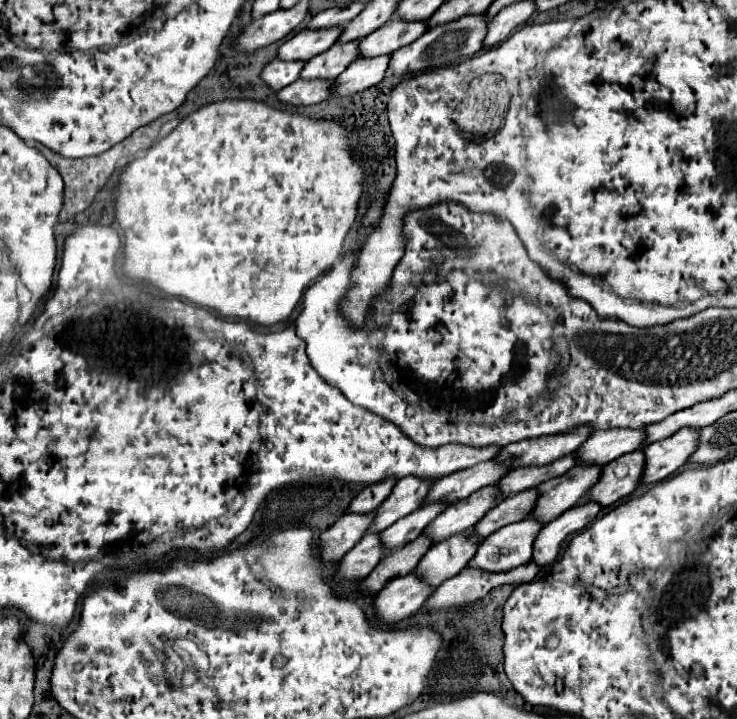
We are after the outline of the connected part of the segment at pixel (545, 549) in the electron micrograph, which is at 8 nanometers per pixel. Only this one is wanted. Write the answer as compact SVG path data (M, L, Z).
M586 501L586 503L578 503L576 507L568 509L564 515L560 515L558 519L554 519L552 523L544 525L544 529L540 531L540 535L536 537L534 543L534 561L538 565L548 565L556 559L560 545L566 537L570 537L572 533L582 531L584 527L588 527L596 515L600 513L600 505L596 505L596 501Z

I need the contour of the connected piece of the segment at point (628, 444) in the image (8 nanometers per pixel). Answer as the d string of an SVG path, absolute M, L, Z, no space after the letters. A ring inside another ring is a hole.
M604 429L604 433L592 433L576 451L578 463L592 461L606 465L620 455L640 449L646 441L646 429Z

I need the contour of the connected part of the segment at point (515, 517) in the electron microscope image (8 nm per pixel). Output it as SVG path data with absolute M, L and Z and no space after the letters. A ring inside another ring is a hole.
M526 489L524 493L516 493L512 497L506 497L500 501L500 505L496 505L476 527L474 531L480 533L482 539L486 539L490 533L494 533L496 529L516 523L520 519L530 517L532 505L536 503L536 489Z

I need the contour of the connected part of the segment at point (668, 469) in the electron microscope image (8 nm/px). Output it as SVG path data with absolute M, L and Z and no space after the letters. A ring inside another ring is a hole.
M680 429L672 437L650 443L644 451L646 467L642 483L658 483L688 463L696 451L698 429Z

